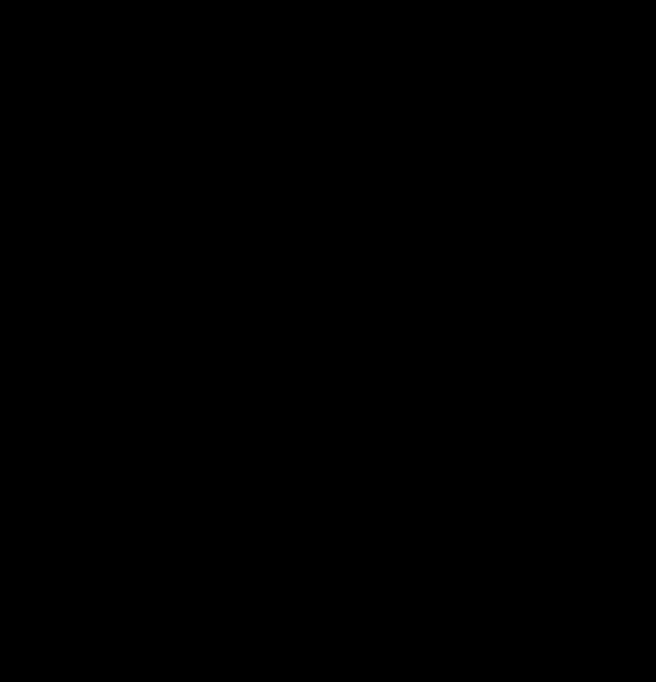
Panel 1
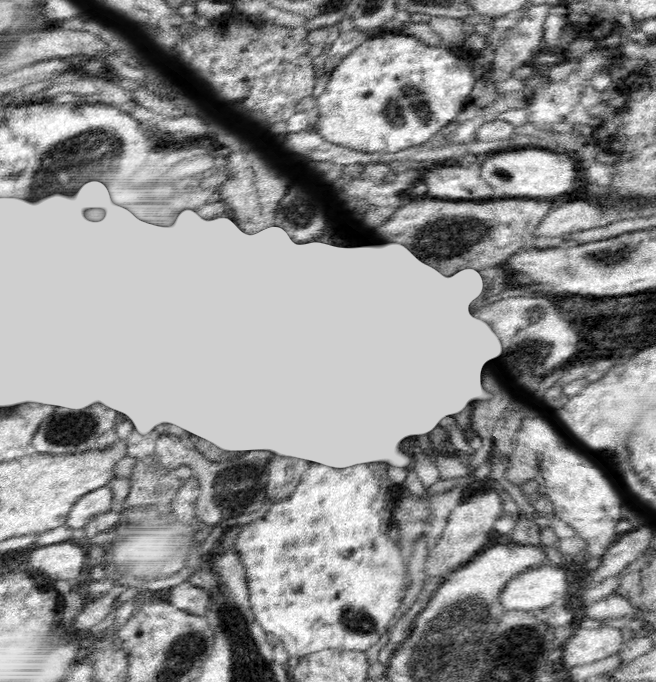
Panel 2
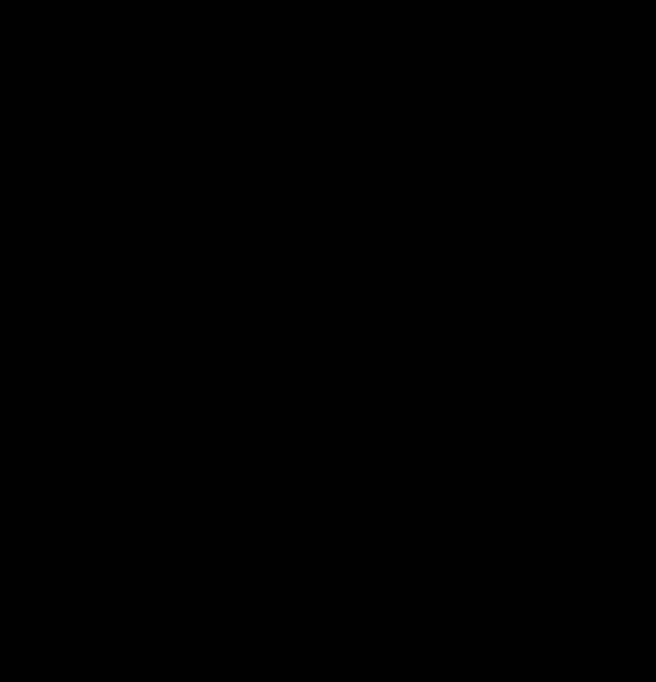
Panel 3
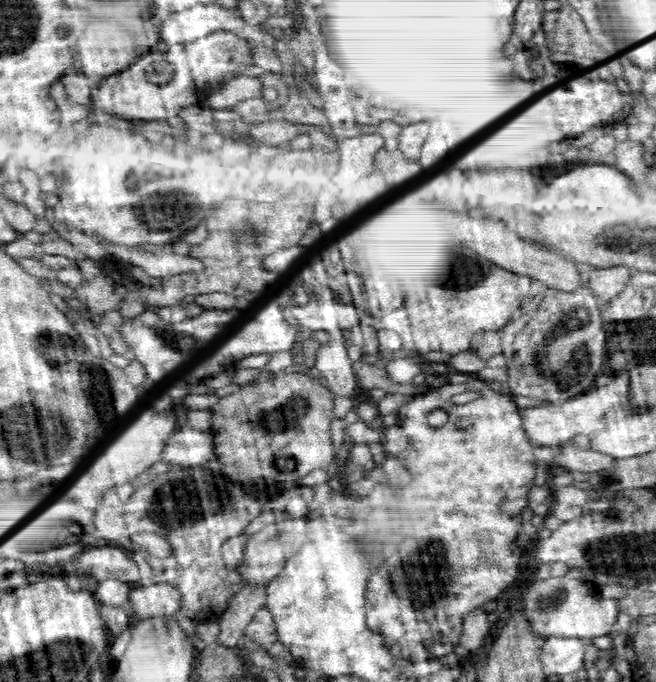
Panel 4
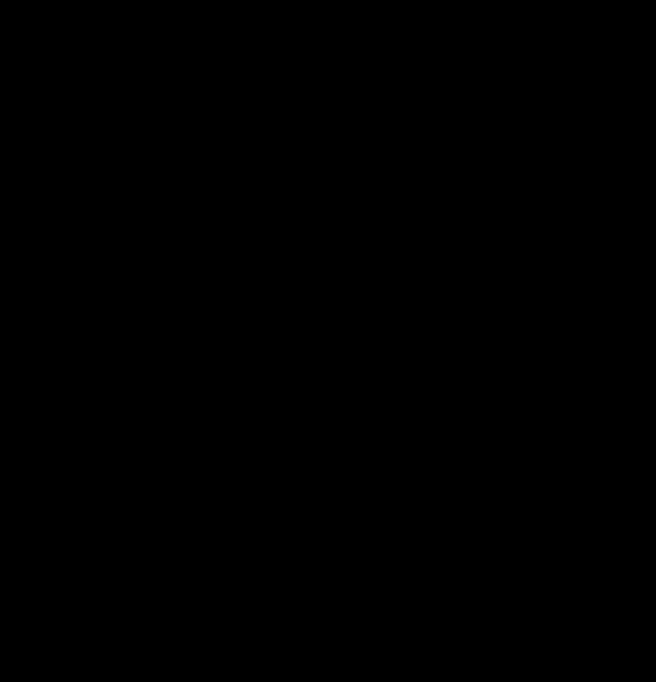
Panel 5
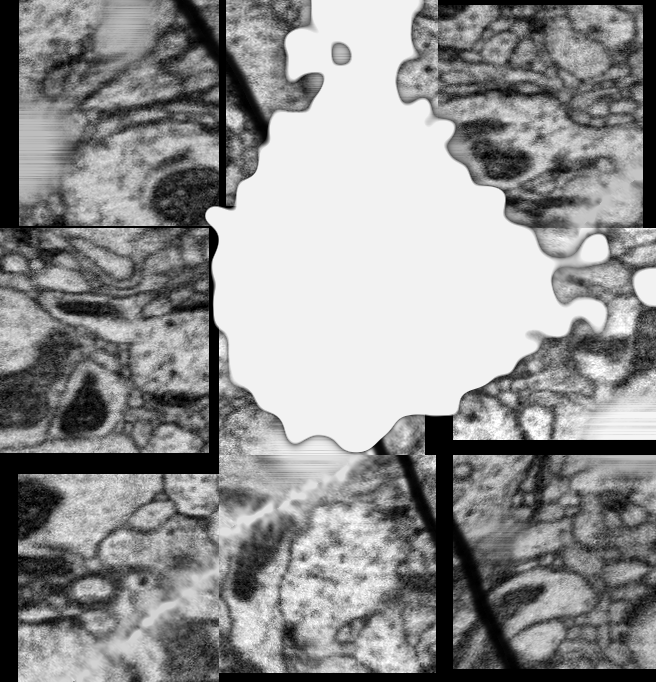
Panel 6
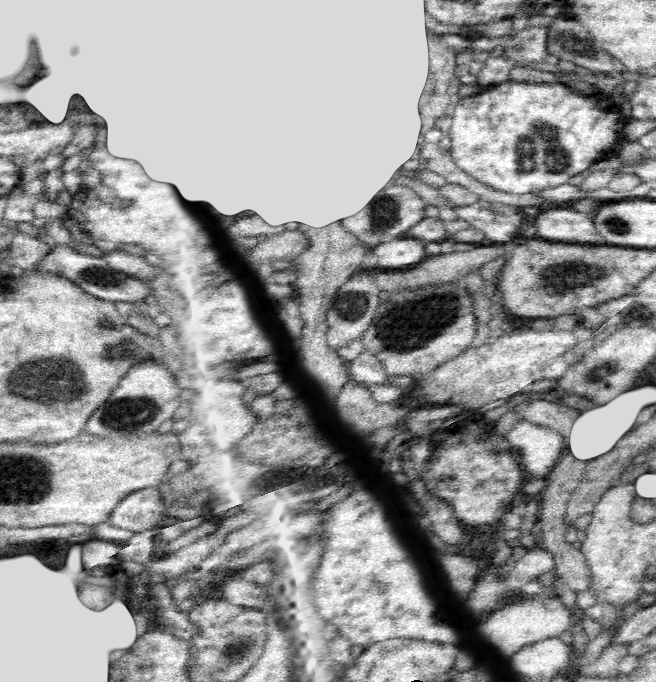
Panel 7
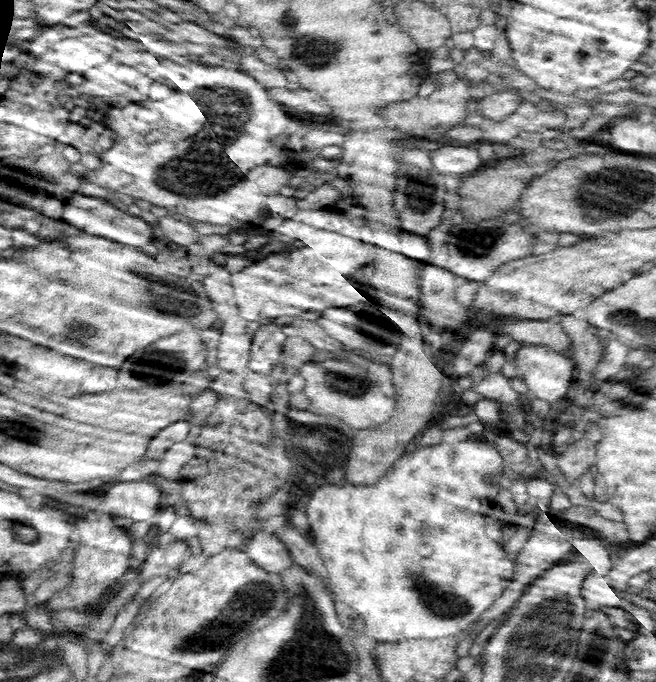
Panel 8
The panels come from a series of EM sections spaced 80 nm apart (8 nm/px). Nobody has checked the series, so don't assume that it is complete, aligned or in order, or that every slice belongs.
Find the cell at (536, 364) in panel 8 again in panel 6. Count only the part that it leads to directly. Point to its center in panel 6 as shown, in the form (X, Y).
(538, 424)

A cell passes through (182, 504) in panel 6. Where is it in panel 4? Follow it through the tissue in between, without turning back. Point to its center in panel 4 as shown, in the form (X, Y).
(190, 449)

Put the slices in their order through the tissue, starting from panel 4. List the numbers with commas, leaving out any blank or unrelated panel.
4, 6, 7, 2, 8

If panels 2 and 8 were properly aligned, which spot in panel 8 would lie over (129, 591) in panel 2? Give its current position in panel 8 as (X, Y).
(202, 534)

